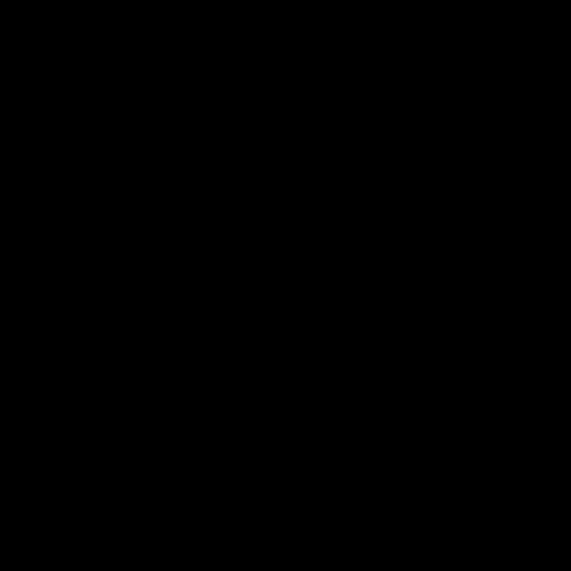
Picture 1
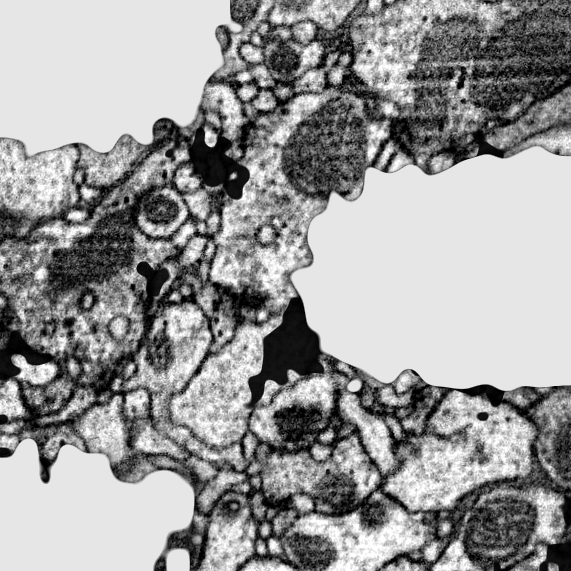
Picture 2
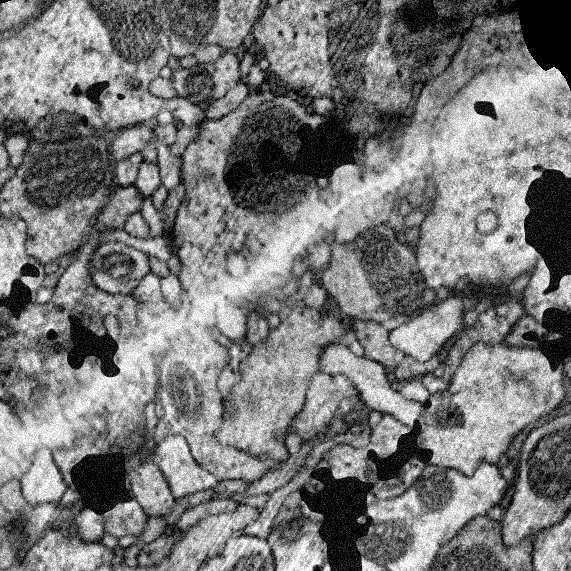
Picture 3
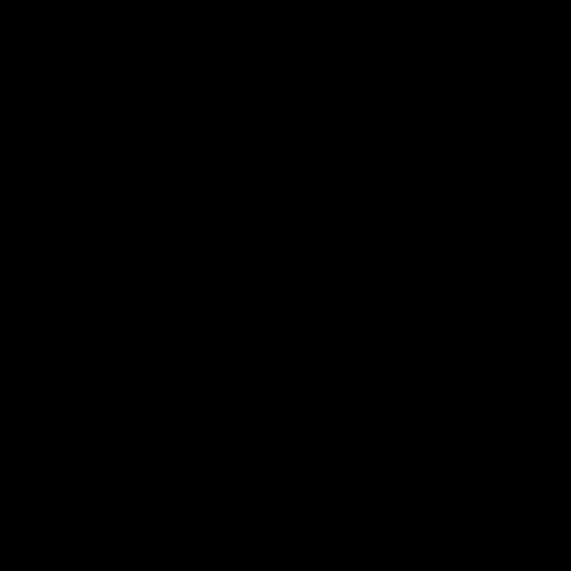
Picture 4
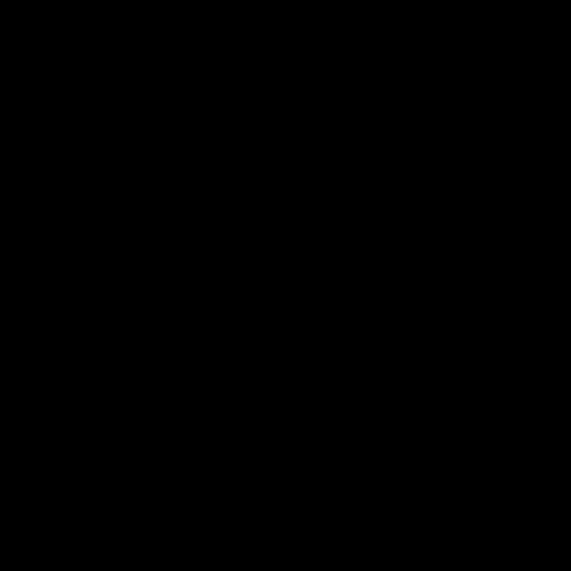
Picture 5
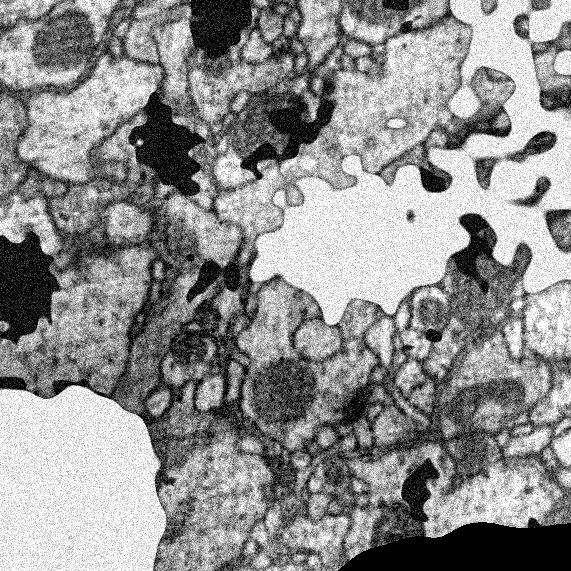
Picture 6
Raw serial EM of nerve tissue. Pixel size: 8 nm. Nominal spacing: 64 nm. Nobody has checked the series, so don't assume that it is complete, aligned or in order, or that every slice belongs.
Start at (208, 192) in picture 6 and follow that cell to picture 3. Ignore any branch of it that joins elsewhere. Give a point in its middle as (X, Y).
(376, 345)

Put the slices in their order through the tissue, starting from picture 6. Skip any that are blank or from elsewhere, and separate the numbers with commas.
6, 2, 3

